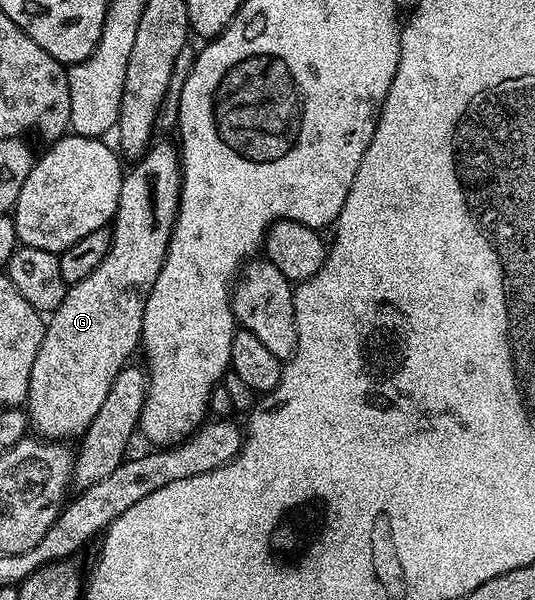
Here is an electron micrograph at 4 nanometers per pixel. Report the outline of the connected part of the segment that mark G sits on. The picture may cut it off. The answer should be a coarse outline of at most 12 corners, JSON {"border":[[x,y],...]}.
{"border":[[176,143],[124,173],[111,246],[68,285],[27,415],[85,435],[138,351],[181,197]]}

